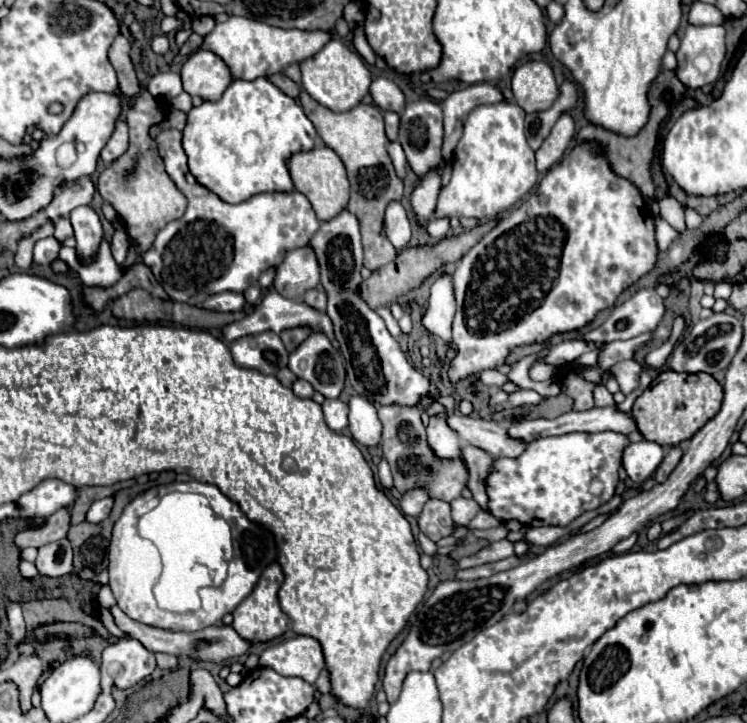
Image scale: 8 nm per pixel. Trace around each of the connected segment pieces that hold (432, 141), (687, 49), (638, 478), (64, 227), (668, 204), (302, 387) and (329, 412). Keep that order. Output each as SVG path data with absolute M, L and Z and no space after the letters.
M419 99L413 103L407 103L405 111L401 113L401 129L399 129L399 141L405 149L407 161L411 169L415 171L417 177L427 173L431 165L443 165L439 161L439 149L441 149L441 139L443 139L443 113L441 105L433 99Z
M689 25L677 55L677 77L689 87L699 89L719 77L725 57L725 27Z
M639 441L625 447L625 471L633 483L643 483L653 477L657 467L663 461L663 449L651 441Z
M61 217L57 227L55 227L55 239L57 241L65 241L67 237L73 237L73 227L71 227L69 217Z
M667 195L665 199L661 199L661 201L659 201L659 209L661 209L661 217L663 217L673 229L677 229L679 233L685 231L685 215L683 215L685 207L683 207L675 197Z
M297 379L297 381L293 383L293 391L295 391L295 395L299 395L299 397L313 397L313 395L315 395L313 385L311 385L309 381L305 381L305 379Z
M325 399L325 403L323 403L323 413L325 413L325 421L327 421L329 429L341 433L341 429L347 427L349 405L343 403L341 399Z

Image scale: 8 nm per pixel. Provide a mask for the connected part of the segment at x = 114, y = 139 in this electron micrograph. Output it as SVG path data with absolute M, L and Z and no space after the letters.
M117 121L111 139L107 141L105 149L101 151L101 159L105 163L111 163L113 159L121 157L127 151L127 145L129 145L129 129L127 129L127 123L125 121Z

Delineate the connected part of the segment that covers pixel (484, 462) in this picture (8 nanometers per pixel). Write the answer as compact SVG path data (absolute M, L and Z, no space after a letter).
M463 445L461 447L461 461L467 467L467 487L473 493L473 499L487 511L487 493L483 489L483 477L487 477L487 469L491 469L493 457L479 447Z

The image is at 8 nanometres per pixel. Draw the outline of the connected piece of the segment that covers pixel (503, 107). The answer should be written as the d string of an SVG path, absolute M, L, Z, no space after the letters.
M507 101L495 105L479 105L469 113L463 127L463 135L453 153L453 175L451 181L439 194L434 219L439 217L493 219L503 211L515 207L535 187L537 183L535 153L527 145L523 121L525 121L525 111L517 103L507 103Z

